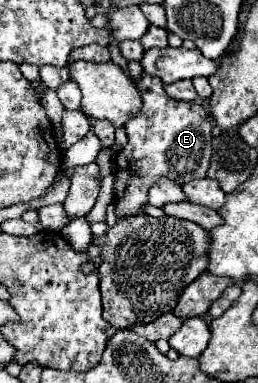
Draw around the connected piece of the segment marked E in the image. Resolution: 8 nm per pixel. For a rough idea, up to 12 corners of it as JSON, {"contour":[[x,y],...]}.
{"contour":[[154,75],[124,127],[116,219],[144,213],[160,177],[206,177],[212,127],[204,105],[174,101]]}

